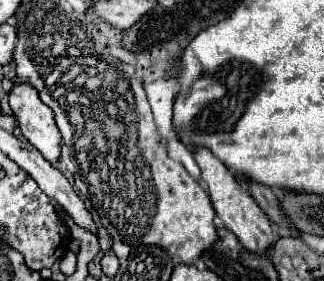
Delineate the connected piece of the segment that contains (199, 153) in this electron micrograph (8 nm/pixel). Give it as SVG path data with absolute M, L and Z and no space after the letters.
M196 147L192 155L202 171L202 181L206 181L206 185L208 185L208 193L210 193L214 211L216 211L218 219L222 221L222 225L226 229L230 229L240 239L240 243L254 253L264 253L264 249L268 249L272 243L276 243L276 237L272 235L272 229L270 229L270 219L256 205L256 201L242 187L242 183L236 181L236 177L230 173L230 169L224 167L222 161L218 157L214 157L206 147Z

